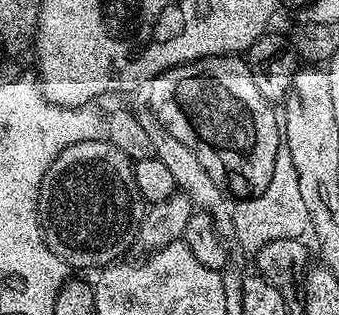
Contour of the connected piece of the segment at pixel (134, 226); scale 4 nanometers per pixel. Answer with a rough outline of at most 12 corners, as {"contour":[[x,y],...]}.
{"contour":[[106,139],[50,158],[43,242],[72,270],[118,262],[145,202]]}

